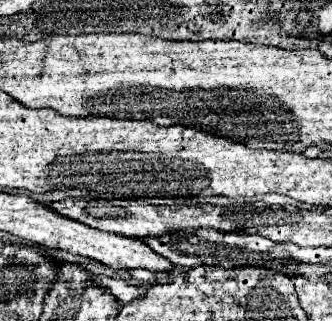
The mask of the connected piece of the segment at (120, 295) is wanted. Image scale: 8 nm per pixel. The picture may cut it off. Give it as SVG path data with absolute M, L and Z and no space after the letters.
M91 274L91 276L93 276L95 284L109 290L121 302L131 302L133 298L139 298L145 292L145 288L137 288L137 286L125 282L125 280L115 280L115 278L109 278L109 276L103 276L103 274Z

